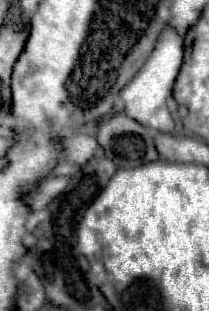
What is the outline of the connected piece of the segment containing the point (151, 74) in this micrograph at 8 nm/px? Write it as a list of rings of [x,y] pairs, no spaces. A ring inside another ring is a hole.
[[[165,27],[161,37],[157,39],[157,45],[155,45],[151,57],[147,59],[147,63],[141,67],[137,77],[121,89],[121,99],[125,101],[125,113],[131,119],[139,121],[141,125],[145,125],[153,131],[173,133],[175,123],[173,123],[173,117],[171,117],[165,101],[173,91],[173,83],[179,73],[181,61],[183,61],[183,39],[175,33],[175,29]]]

